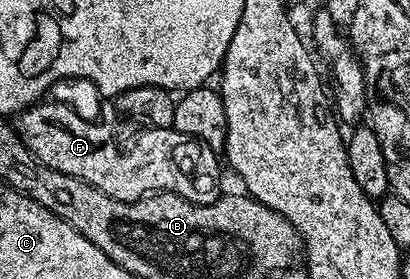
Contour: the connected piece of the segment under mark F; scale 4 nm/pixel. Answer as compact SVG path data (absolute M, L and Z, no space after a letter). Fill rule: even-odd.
M41 101L26 111L19 112L18 130L20 140L30 149L30 153L42 165L54 169L58 173L66 173L70 177L78 177L90 185L94 185L102 193L118 201L133 203L145 195L168 191L191 203L212 203L221 194L220 163L217 152L197 139L186 137L173 131L171 127L148 127L136 139L136 144L129 151L119 151L112 140L112 127L108 123L91 123L83 119L76 111L71 111L64 103L48 103Z

